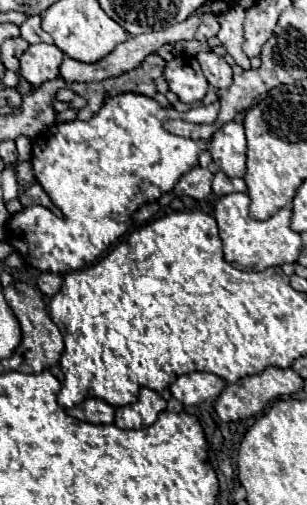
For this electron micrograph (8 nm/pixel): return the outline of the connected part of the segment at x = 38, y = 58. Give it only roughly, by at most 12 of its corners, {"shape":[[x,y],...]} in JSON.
{"shape":[[30,44],[20,56],[20,76],[36,88],[58,76],[64,52]]}

